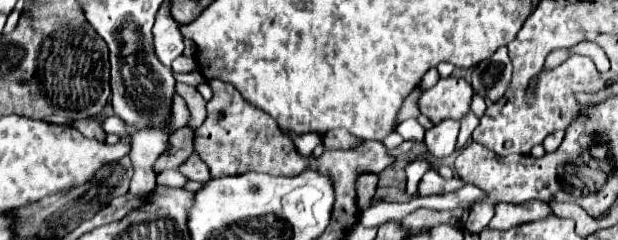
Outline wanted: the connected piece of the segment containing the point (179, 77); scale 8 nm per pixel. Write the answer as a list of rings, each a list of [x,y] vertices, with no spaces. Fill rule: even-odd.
[[[197,71],[185,73],[185,74],[174,73],[174,78],[177,83],[183,82],[193,86],[197,86],[198,84],[206,81],[203,75]]]

